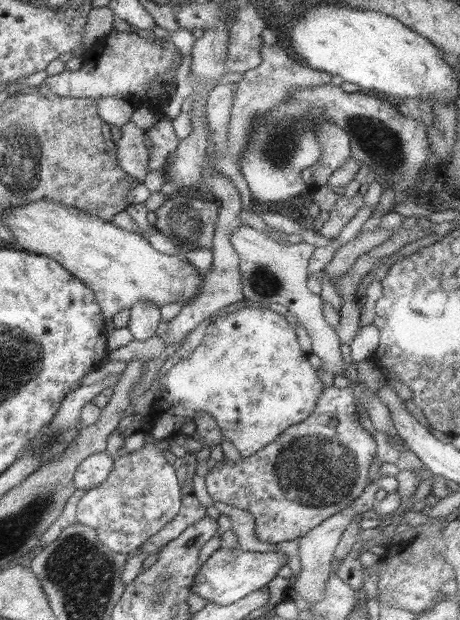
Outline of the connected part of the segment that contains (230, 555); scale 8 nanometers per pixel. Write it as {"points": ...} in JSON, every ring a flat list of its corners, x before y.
{"points":[[219,547,198,568,193,584,190,585,191,591,205,599,206,604,232,603,261,586,265,587,287,561,290,560,286,553,281,551,250,552,239,548,227,550,227,548]]}

